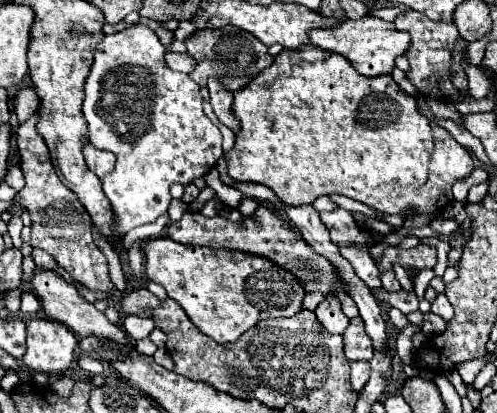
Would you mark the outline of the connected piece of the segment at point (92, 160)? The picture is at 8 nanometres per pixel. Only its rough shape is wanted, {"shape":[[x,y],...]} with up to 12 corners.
{"shape":[[92,144],[82,154],[98,178],[112,172],[116,156]]}

